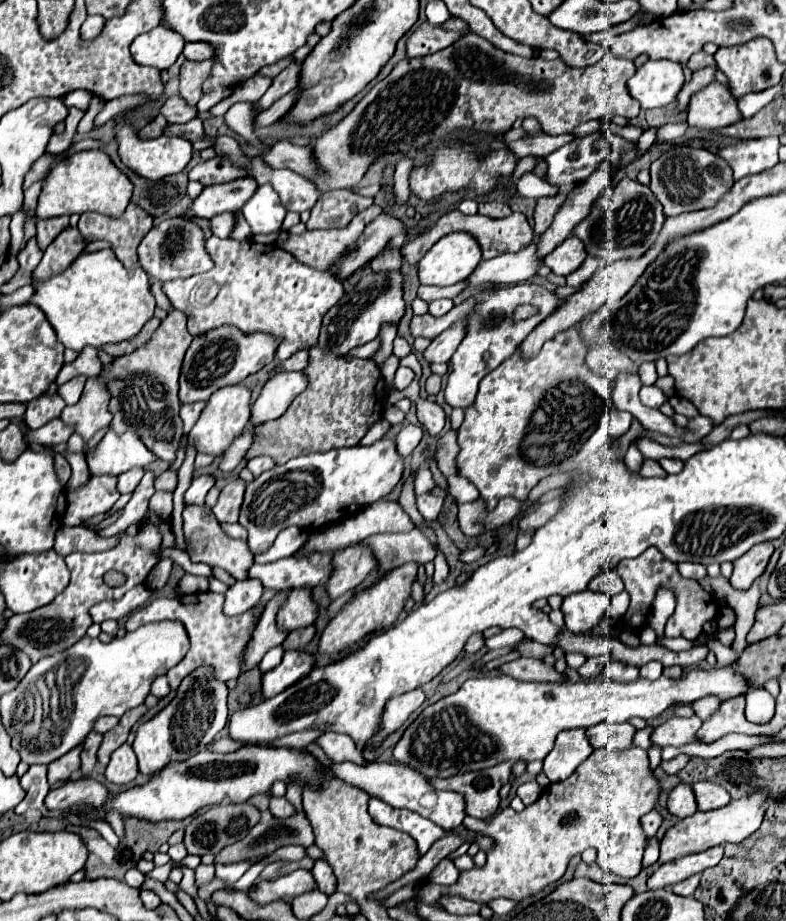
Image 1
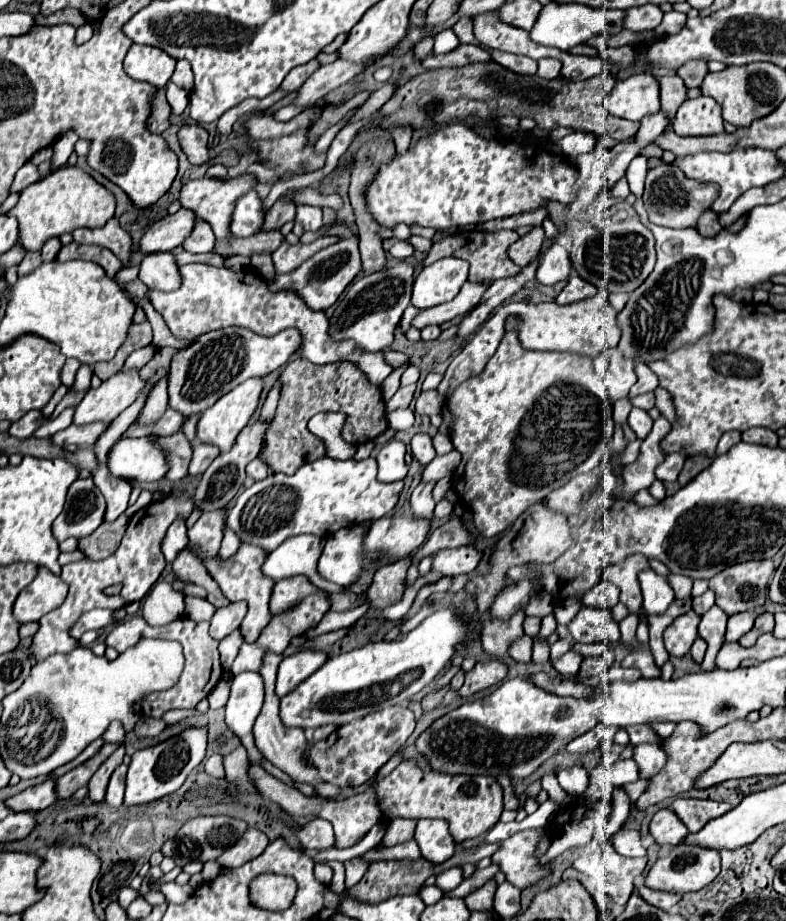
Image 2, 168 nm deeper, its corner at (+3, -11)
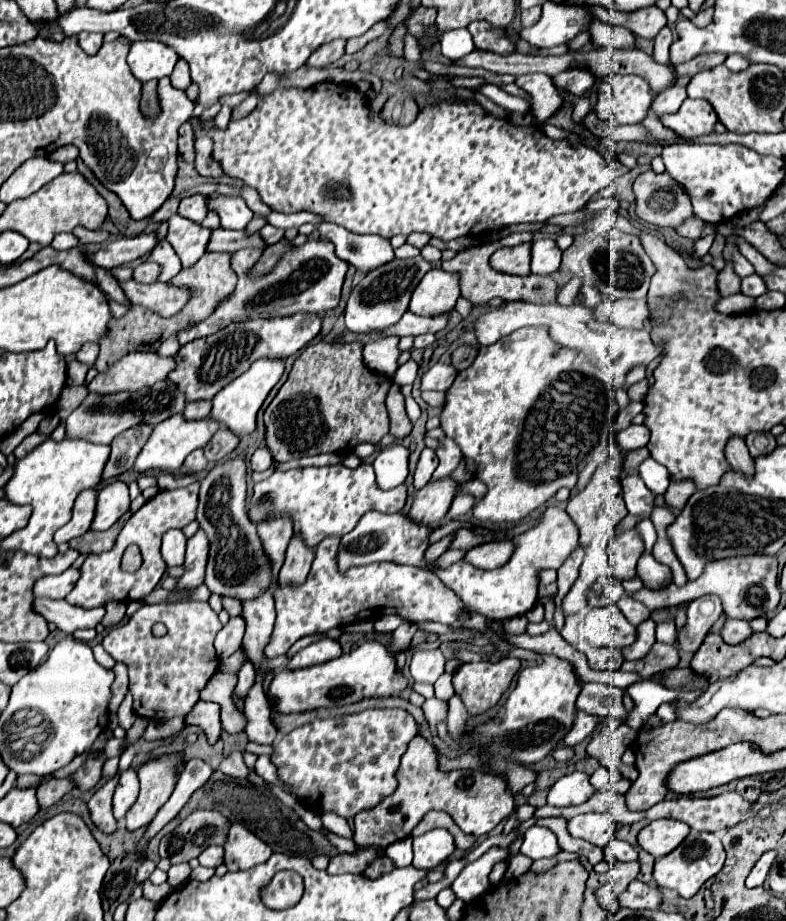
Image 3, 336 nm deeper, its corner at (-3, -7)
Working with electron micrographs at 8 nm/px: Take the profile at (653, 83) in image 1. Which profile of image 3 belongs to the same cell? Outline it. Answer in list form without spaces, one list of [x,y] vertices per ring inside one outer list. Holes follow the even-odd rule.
[[[610,75],[600,85],[596,113],[612,125],[640,123],[652,103],[652,89],[638,75]]]

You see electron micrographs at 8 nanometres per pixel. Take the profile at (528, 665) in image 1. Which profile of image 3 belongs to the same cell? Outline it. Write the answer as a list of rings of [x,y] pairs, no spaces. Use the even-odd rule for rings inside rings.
[[[582,683],[580,703],[576,703],[576,707],[590,715],[614,717],[620,723],[626,723],[628,711],[624,709],[622,697],[624,697],[624,689],[620,687],[612,687],[604,683]]]

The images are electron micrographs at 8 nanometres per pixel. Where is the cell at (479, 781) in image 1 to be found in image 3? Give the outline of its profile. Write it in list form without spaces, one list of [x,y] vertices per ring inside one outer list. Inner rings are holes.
[[[416,735],[408,743],[408,749],[402,755],[400,767],[396,771],[396,781],[398,787],[392,795],[384,797],[372,809],[362,809],[354,817],[356,845],[360,847],[374,845],[386,849],[390,843],[408,837],[410,831],[430,809],[448,813],[464,833],[474,837],[490,833],[500,821],[508,819],[514,813],[514,797],[500,777],[484,775],[482,771],[476,769],[440,771],[438,751],[420,735]]]

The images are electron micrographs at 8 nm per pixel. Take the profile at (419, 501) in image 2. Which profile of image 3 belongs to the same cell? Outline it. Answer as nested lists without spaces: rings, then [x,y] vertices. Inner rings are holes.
[[[442,439],[440,441],[440,447],[436,449],[438,453],[438,459],[440,459],[440,465],[436,467],[434,475],[430,481],[440,481],[440,479],[448,479],[452,477],[454,469],[460,465],[460,461],[464,459],[462,457],[462,451],[456,447],[456,443],[452,443],[452,439]]]

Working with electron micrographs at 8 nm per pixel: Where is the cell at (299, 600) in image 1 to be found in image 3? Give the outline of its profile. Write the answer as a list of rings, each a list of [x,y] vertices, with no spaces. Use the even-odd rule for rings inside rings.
[[[292,537],[286,551],[284,565],[280,569],[282,587],[294,587],[294,583],[296,585],[304,583],[304,579],[308,577],[312,559],[314,559],[314,551],[308,549],[304,543],[300,543],[300,539]]]

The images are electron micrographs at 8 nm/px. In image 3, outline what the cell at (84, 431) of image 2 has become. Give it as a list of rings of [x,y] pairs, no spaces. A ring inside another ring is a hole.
[[[168,379],[154,383],[154,387],[144,387],[140,391],[134,391],[132,395],[128,393],[116,393],[116,395],[88,395],[82,405],[70,413],[66,419],[66,435],[76,437],[76,439],[86,439],[92,443],[100,445],[110,445],[110,441],[120,435],[122,431],[138,425],[138,423],[150,423],[156,425],[176,413],[184,411],[184,395],[178,391],[174,383],[168,383]]]

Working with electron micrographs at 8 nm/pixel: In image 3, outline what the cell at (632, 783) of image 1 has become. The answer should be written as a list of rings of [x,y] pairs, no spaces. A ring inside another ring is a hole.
[[[628,861],[628,863],[614,863],[612,869],[612,881],[610,885],[616,889],[616,893],[622,893],[624,887],[628,887],[628,883],[632,883],[636,879],[636,875],[640,873],[640,863],[638,861]]]

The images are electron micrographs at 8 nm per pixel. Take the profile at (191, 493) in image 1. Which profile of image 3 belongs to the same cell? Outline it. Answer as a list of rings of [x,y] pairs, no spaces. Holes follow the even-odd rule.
[[[170,529],[162,537],[162,557],[168,567],[184,563],[184,549],[186,549],[186,535],[182,529]]]

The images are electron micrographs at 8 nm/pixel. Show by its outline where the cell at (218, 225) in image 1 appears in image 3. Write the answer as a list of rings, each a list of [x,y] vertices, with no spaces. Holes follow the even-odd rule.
[[[172,215],[168,219],[168,223],[170,223],[168,243],[178,253],[182,267],[190,267],[192,263],[196,263],[196,259],[200,259],[204,255],[206,245],[212,235],[212,229],[202,227],[180,215]]]

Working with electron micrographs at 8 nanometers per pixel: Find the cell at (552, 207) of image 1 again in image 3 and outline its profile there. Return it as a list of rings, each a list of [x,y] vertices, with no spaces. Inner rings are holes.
[[[520,243],[516,247],[500,247],[492,255],[492,267],[512,275],[530,275],[530,261],[532,261],[532,243]]]

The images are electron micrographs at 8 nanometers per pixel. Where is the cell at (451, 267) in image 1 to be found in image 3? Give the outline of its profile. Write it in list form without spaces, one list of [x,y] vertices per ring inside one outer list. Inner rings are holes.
[[[430,269],[412,293],[410,311],[416,315],[440,315],[454,309],[460,297],[460,273]]]

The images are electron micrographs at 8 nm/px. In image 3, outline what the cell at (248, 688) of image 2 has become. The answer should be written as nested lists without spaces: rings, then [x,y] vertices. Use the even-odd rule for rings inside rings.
[[[246,663],[240,671],[238,671],[238,683],[236,683],[236,689],[234,689],[234,695],[244,701],[248,691],[254,687],[256,683],[256,669],[252,663]]]

